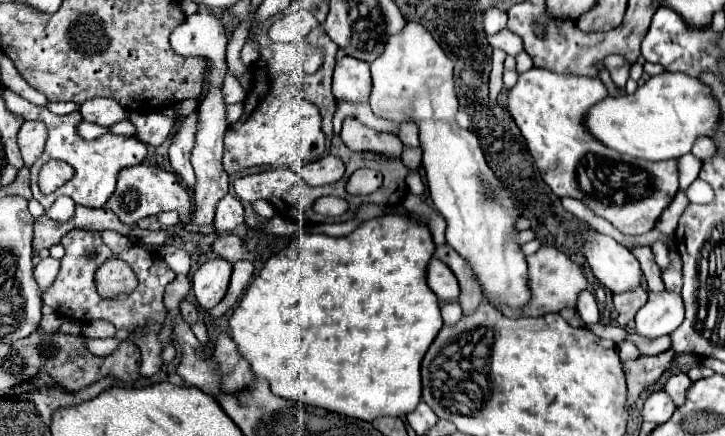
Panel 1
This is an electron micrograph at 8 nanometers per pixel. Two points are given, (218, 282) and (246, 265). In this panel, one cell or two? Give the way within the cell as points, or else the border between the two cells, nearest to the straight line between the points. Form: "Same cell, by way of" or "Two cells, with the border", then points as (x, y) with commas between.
Two cells, with the border (208, 312), (212, 311), (212, 308), (224, 299), (230, 285), (233, 265)

